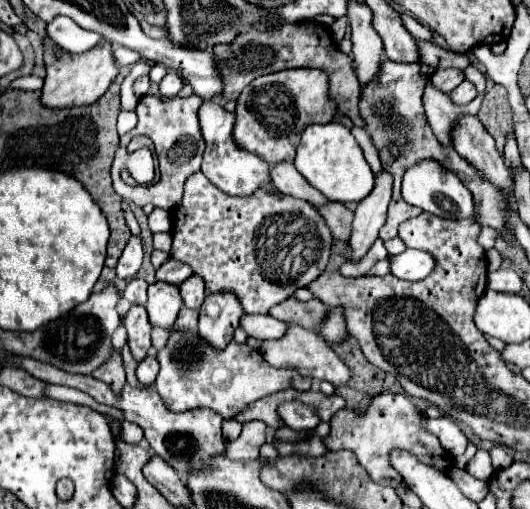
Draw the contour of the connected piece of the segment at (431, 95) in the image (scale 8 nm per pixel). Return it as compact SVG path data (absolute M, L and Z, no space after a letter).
M432 84L426 86L426 92L424 92L426 118L428 118L428 124L434 130L434 136L438 138L438 142L442 146L452 146L452 132L454 132L458 118L468 116L468 114L476 116L480 106L482 106L482 100L484 100L484 94L478 94L472 104L456 106L448 98L448 94L436 90Z

